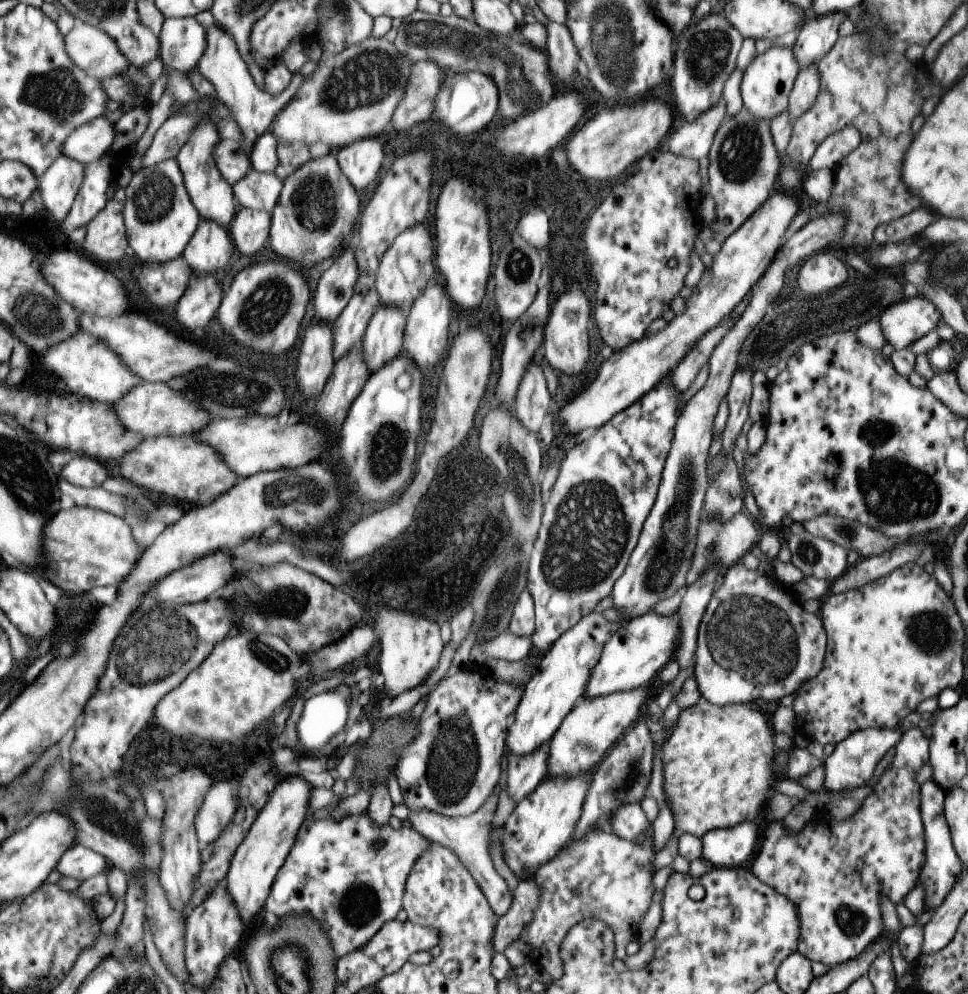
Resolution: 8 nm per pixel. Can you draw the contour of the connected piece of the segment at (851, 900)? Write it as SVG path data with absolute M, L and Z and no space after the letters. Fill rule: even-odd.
M922 725L910 727L901 732L888 755L889 762L872 783L872 791L859 808L846 819L838 821L825 810L792 833L775 819L767 824L758 841L758 852L753 856L750 871L753 876L785 895L798 908L800 937L797 952L807 960L827 967L855 958L865 947L875 941L883 932L879 898L885 896L894 904L903 898L919 882L919 873L924 863L924 828L920 817L920 784L915 781L917 770L928 762L929 738L922 735Z

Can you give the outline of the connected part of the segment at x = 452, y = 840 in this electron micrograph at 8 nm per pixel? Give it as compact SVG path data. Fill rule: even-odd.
M495 784L493 792L487 796L487 800L473 813L466 817L444 817L431 811L410 812L407 819L410 826L433 844L448 848L465 867L465 870L473 877L477 886L481 889L487 904L491 907L496 917L500 917L507 912L511 904L511 896L507 893L507 886L503 878L493 869L493 864L488 855L488 829L491 818L493 818L498 795L500 793L499 784Z

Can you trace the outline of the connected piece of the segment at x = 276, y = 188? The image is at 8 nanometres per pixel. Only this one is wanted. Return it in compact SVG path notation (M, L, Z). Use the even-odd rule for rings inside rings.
M252 168L242 179L232 184L232 197L238 208L245 207L269 213L279 198L281 185L282 182L273 173L262 173Z

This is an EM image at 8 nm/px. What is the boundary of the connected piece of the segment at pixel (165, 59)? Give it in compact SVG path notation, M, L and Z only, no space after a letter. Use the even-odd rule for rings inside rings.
M193 17L165 19L156 37L162 64L186 74L205 50L206 32Z

